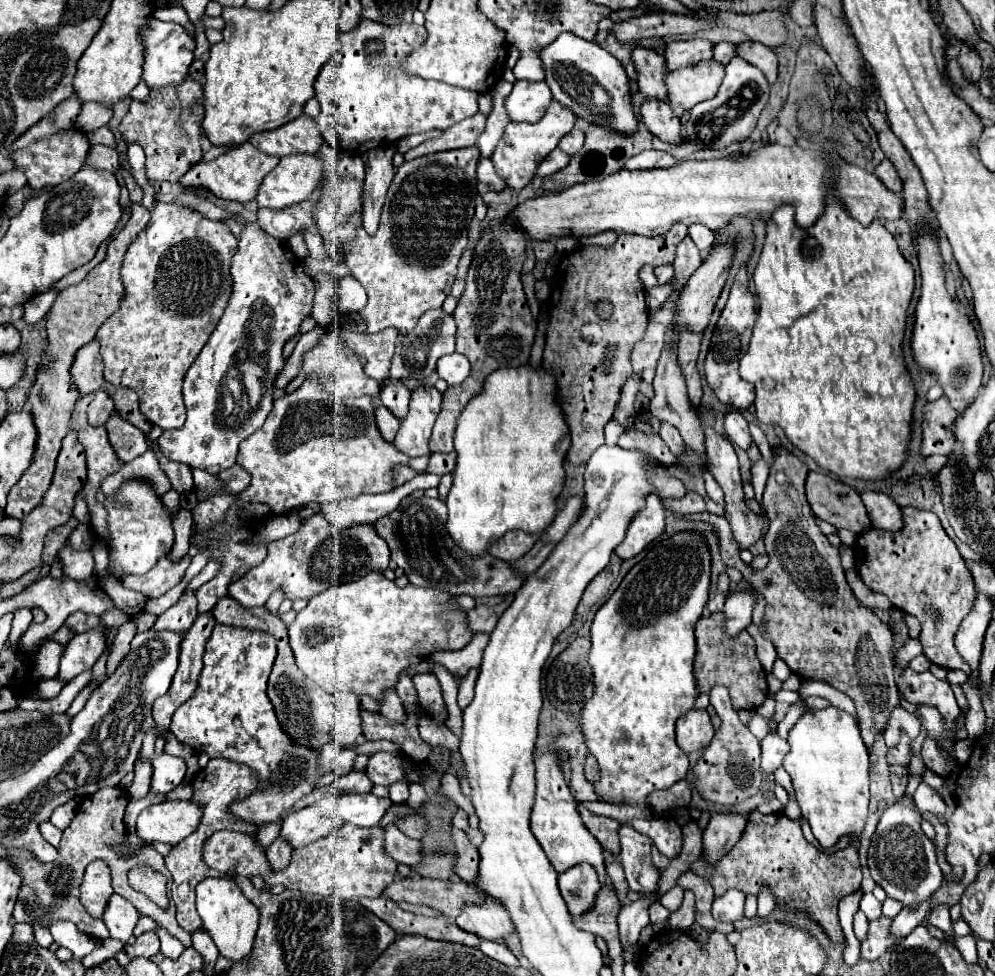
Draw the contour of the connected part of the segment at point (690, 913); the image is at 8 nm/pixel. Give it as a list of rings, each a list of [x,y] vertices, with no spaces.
[[[685,891],[681,907],[677,911],[673,911],[669,917],[669,925],[671,925],[671,929],[685,931],[693,925],[693,921],[695,921],[694,894],[691,891]]]

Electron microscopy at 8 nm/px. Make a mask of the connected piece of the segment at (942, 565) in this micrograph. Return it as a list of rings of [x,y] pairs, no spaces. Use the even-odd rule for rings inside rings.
[[[903,509],[903,521],[905,527],[901,533],[885,533],[877,529],[861,533],[853,547],[857,551],[855,569],[867,587],[885,593],[897,609],[903,609],[921,621],[923,629],[919,641],[923,645],[923,653],[927,645],[925,657],[931,663],[945,669],[961,669],[969,675],[967,663],[955,651],[953,637],[975,601],[973,577],[969,577],[963,557],[933,513]],[[927,609],[935,609],[939,613],[937,623],[927,615]]]

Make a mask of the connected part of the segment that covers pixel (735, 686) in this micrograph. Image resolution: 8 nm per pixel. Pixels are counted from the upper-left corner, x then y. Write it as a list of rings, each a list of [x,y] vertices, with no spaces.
[[[713,613],[711,617],[701,617],[701,621],[697,621],[697,627],[695,627],[697,655],[695,655],[695,665],[693,665],[697,691],[709,693],[715,685],[725,685],[735,709],[755,711],[767,697],[765,671],[755,655],[755,641],[751,639],[747,631],[739,633],[735,639],[725,637],[723,627],[725,627],[723,613]]]

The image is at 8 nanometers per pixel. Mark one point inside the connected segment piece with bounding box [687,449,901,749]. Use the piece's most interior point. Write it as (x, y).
(821, 631)

